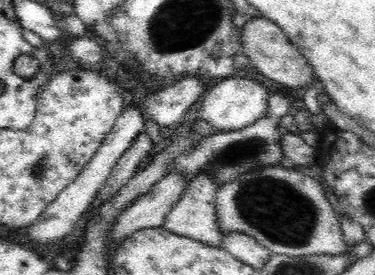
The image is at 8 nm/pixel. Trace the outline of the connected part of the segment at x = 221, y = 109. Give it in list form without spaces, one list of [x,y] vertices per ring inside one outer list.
[[[230,76],[214,85],[203,94],[202,107],[200,107],[200,120],[222,129],[224,132],[239,130],[254,121],[268,116],[268,95],[270,91],[260,82],[252,79],[242,79]]]

